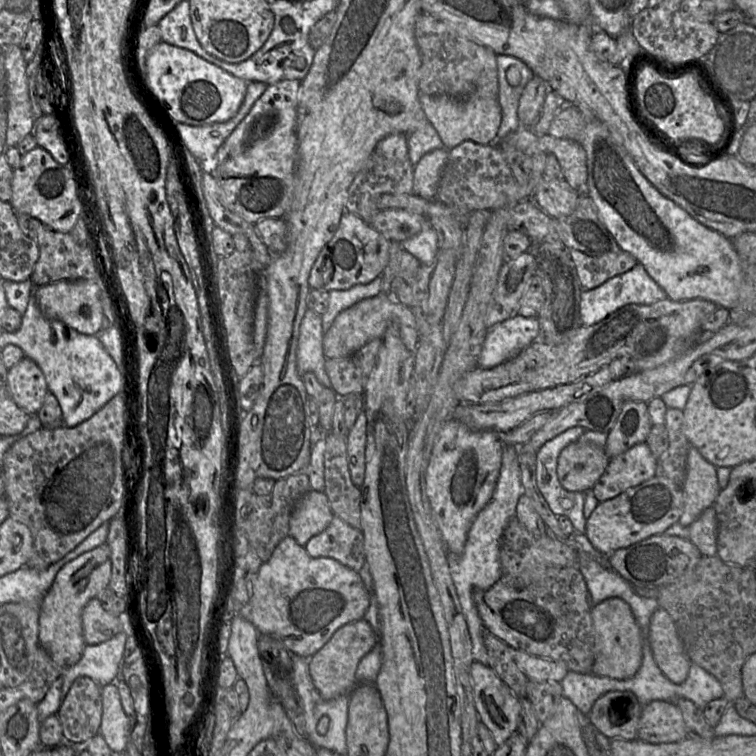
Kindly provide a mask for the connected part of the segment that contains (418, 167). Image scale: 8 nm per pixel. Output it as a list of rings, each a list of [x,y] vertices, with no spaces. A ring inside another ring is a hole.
[[[435,149],[426,153],[414,165],[413,193],[416,196],[425,200],[437,200],[437,191],[447,157],[447,149]]]

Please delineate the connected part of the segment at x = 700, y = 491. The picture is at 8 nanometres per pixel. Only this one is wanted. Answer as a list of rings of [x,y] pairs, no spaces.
[[[691,447],[682,486],[684,507],[678,523],[683,526],[691,525],[706,509],[713,506],[720,491],[717,467],[708,462],[696,448]]]

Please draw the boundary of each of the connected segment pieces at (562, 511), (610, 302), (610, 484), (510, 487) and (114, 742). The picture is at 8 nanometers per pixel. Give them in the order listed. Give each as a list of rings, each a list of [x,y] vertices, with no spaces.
[[[557,475],[551,476],[552,481],[544,484],[541,477],[541,484],[537,489],[555,515],[566,516],[573,524],[576,533],[585,533],[587,518],[583,514],[584,501],[587,492],[569,492],[565,490]]]
[[[638,263],[628,272],[609,279],[599,287],[582,291],[580,300],[582,327],[598,323],[625,305],[650,305],[665,299],[667,299],[666,292],[650,277],[645,268]]]
[[[639,443],[610,458],[605,472],[590,491],[599,502],[603,502],[640,485],[658,473],[658,461],[646,443]]]
[[[503,445],[500,475],[491,500],[475,517],[468,532],[463,552],[459,555],[448,553],[450,574],[469,628],[474,661],[486,666],[488,666],[488,655],[484,646],[484,636],[487,631],[479,616],[477,604],[481,600],[483,592],[491,588],[502,576],[502,536],[515,515],[519,499],[524,495],[517,458],[518,451],[519,447]]]
[[[115,683],[102,687],[102,706],[99,734],[113,752],[124,752],[129,743],[131,720],[123,709]]]

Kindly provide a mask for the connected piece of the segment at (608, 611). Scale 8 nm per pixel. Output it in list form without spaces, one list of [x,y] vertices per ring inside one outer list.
[[[620,598],[605,599],[592,607],[591,618],[595,635],[595,661],[591,674],[621,680],[633,677],[642,664],[646,638],[629,604]]]

